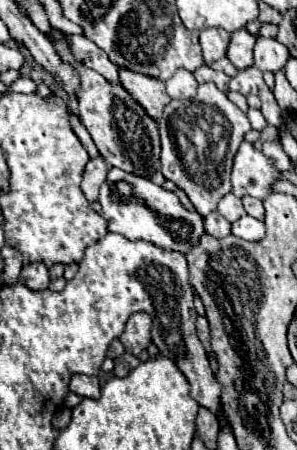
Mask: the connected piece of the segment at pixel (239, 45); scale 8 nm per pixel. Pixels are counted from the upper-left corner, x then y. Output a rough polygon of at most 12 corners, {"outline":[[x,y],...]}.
{"outline":[[247,29],[231,35],[227,59],[237,69],[253,65],[255,37]]}

